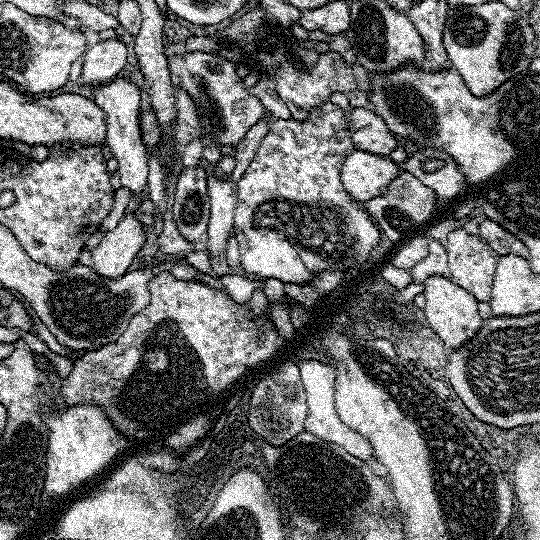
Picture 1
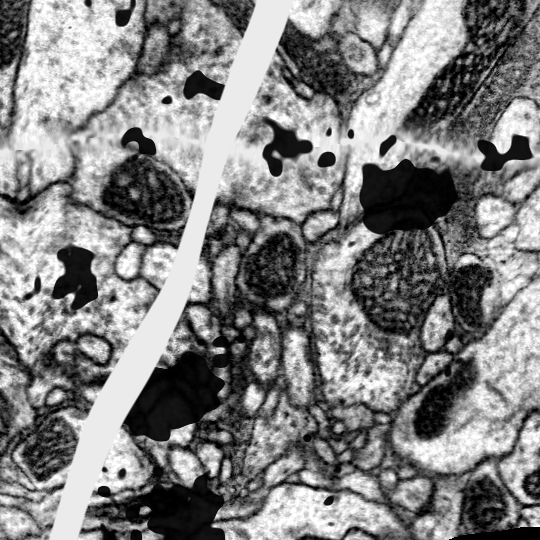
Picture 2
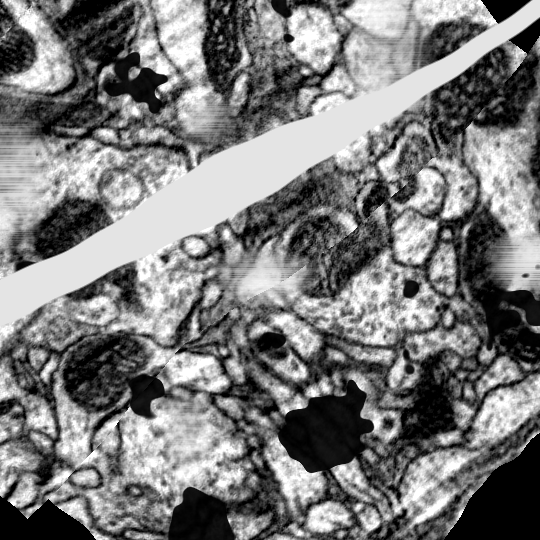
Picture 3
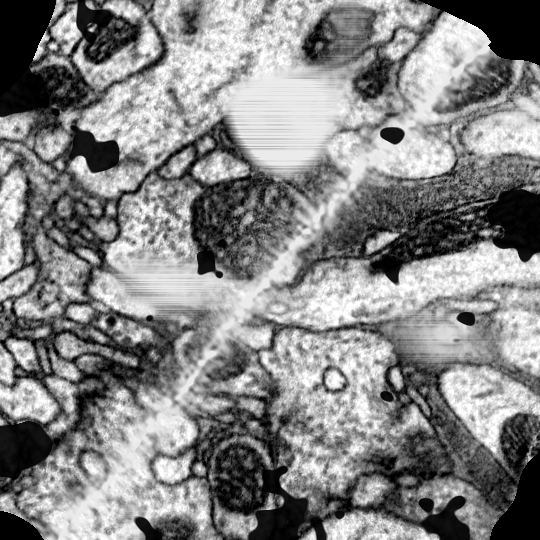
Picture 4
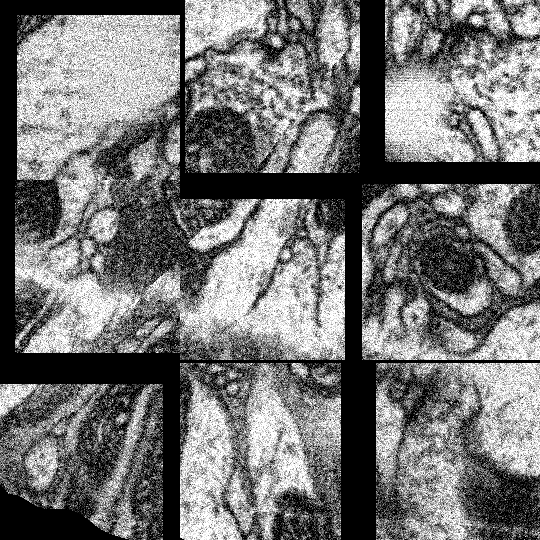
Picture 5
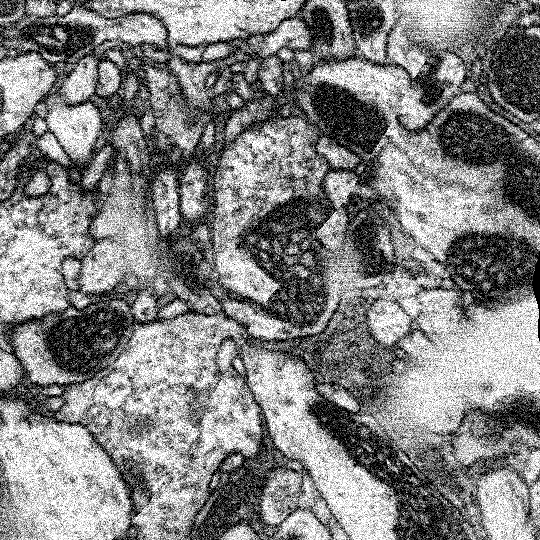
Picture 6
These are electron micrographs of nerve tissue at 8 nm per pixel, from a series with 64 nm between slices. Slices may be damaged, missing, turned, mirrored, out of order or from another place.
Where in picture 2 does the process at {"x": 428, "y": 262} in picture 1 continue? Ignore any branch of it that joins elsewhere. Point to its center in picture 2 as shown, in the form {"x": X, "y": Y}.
{"x": 515, "y": 189}

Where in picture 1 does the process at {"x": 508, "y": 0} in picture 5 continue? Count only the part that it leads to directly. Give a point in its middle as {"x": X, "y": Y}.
{"x": 120, "y": 99}

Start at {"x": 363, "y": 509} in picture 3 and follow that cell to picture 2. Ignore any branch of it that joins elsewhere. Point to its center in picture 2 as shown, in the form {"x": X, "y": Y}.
{"x": 210, "y": 456}

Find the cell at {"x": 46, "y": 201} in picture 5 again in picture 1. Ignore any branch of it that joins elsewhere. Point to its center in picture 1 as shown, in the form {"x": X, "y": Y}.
{"x": 472, "y": 265}

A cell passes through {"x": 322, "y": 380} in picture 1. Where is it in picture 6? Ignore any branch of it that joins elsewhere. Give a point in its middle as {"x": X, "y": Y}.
{"x": 307, "y": 495}

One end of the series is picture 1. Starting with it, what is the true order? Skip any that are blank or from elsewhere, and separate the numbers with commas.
1, 3, 6, 2, 4, 5

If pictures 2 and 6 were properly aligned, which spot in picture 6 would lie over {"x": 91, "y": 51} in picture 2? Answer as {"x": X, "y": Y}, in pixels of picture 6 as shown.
{"x": 73, "y": 481}

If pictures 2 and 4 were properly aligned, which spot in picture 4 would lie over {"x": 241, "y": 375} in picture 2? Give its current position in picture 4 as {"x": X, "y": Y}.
{"x": 108, "y": 350}

